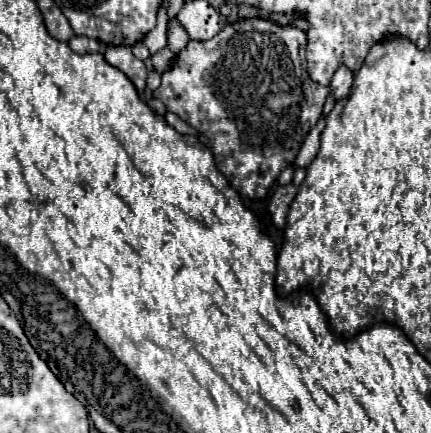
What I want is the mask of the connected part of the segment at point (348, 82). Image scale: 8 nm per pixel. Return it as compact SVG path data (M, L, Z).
M340 67L336 73L334 73L334 79L330 83L330 93L334 95L334 99L344 99L348 97L348 91L352 87L352 81L354 81L354 73L348 69L348 67Z

